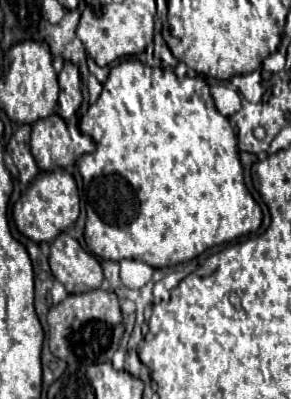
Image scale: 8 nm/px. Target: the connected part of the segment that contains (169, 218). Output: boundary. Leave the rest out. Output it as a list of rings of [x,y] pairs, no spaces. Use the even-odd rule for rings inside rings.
[[[125,61],[111,69],[99,99],[93,105],[89,105],[87,113],[81,117],[79,129],[83,135],[89,135],[95,141],[95,151],[87,153],[79,159],[79,173],[83,177],[83,189],[87,191],[87,199],[89,199],[87,223],[85,223],[85,243],[97,257],[109,259],[109,261],[137,259],[137,261],[143,261],[153,267],[165,267],[165,265],[173,267],[173,265],[195,259],[209,247],[229,243],[237,237],[255,233],[255,229],[261,225],[261,207],[257,207],[257,203],[253,201],[251,193],[247,191],[247,187],[243,183],[243,169],[239,163],[235,131],[233,131],[229,119],[223,117],[215,109],[213,97],[211,97],[209,87],[203,77],[178,78],[171,69],[155,69],[155,67],[143,65],[139,61]]]

